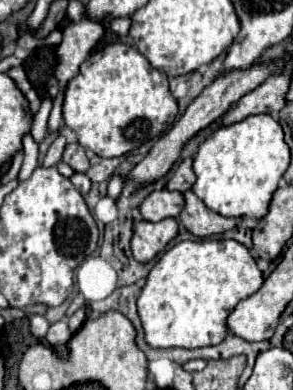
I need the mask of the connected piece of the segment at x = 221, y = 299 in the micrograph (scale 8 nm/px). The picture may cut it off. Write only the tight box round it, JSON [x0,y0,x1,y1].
[138,239,264,349]

